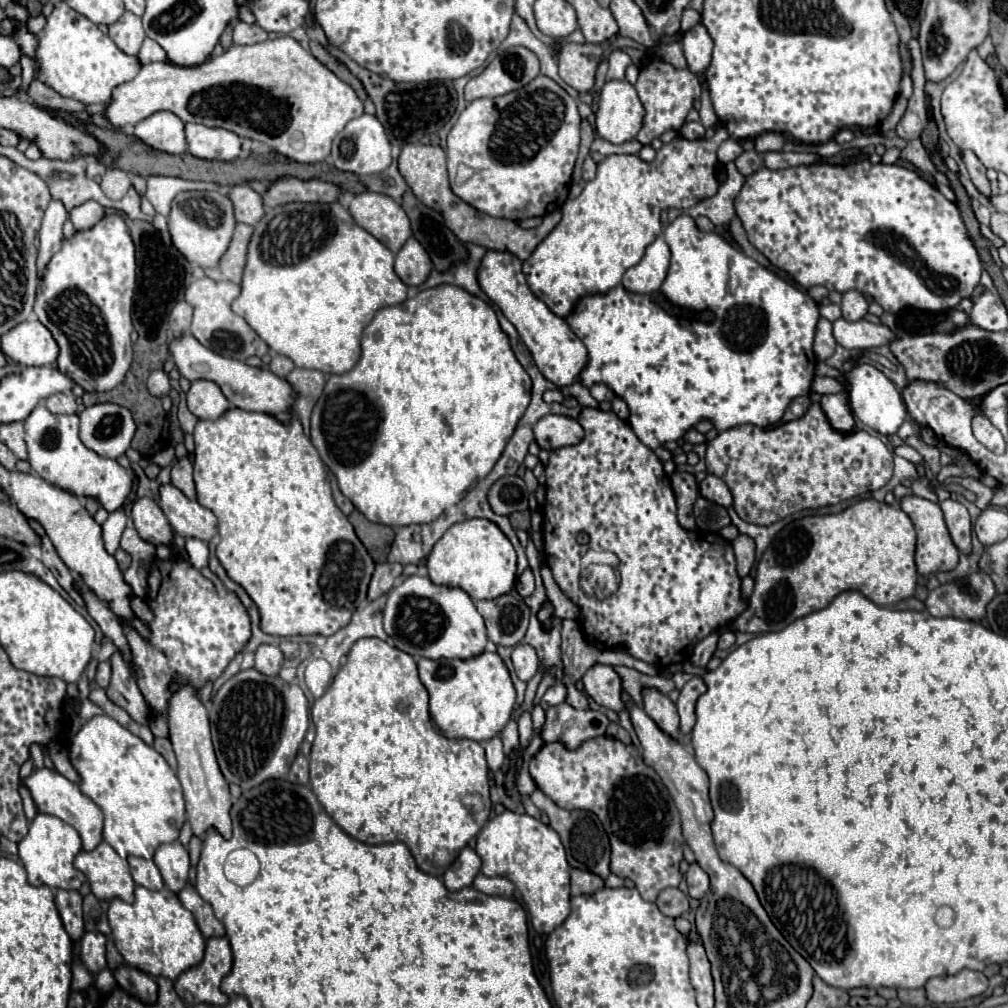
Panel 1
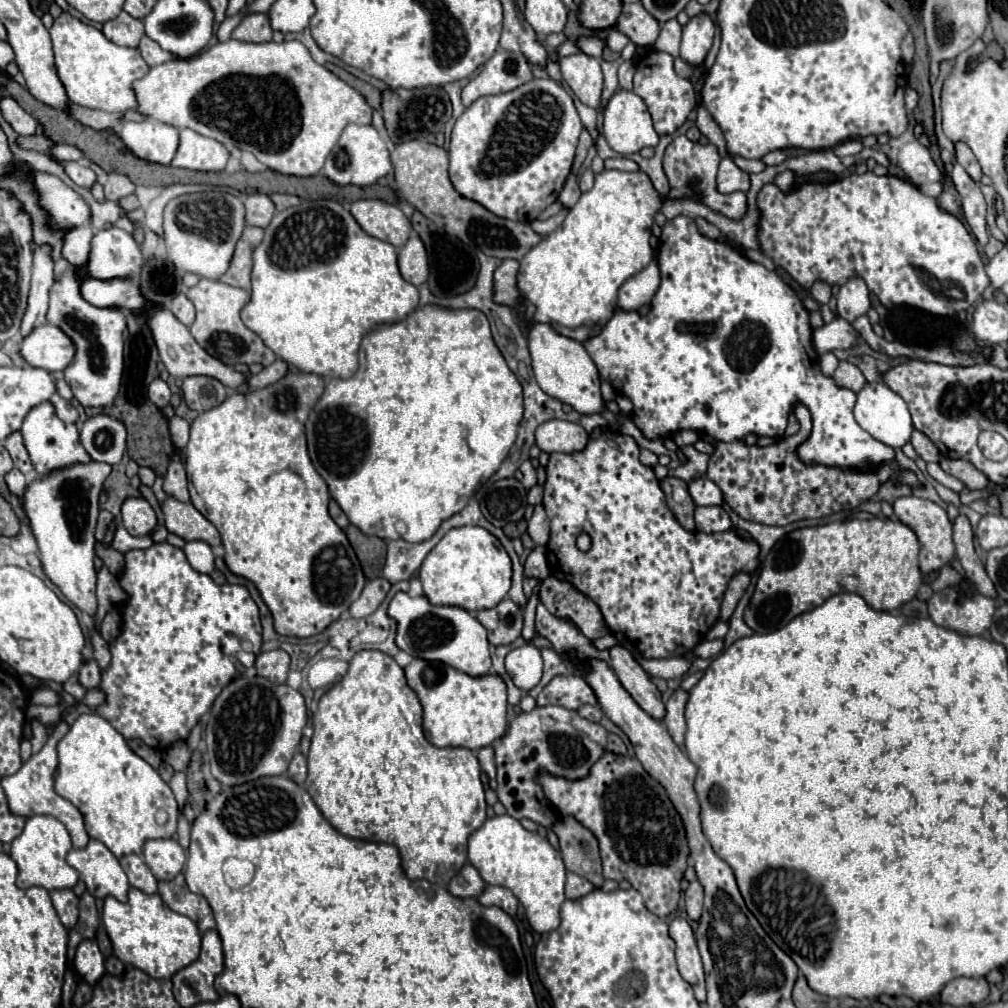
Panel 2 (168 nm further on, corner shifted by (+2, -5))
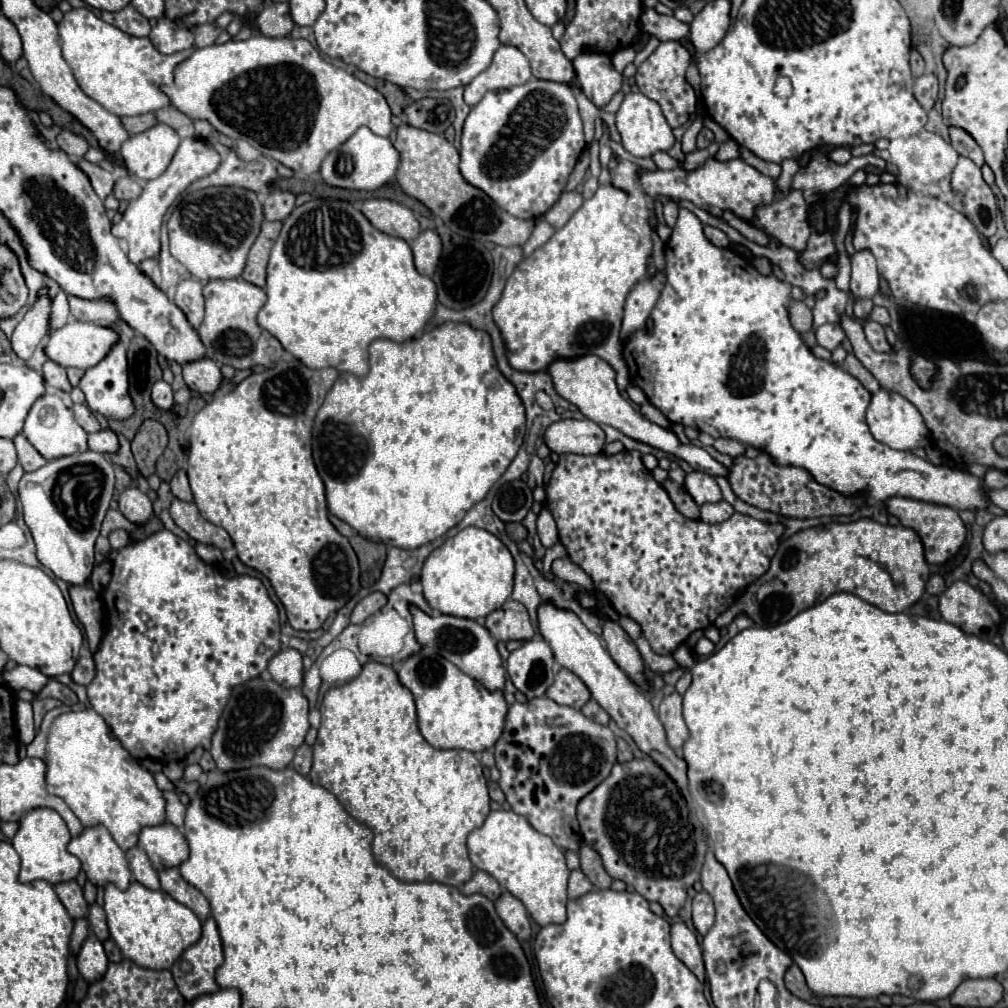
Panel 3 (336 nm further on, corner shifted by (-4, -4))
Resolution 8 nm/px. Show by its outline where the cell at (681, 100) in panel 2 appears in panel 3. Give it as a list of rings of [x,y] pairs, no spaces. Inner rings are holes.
[[[661,42],[659,48],[637,68],[635,74],[639,92],[659,102],[663,116],[667,118],[671,128],[685,124],[689,116],[695,112],[695,92],[691,84],[685,80],[685,70],[689,64],[691,64],[691,54],[681,42]]]

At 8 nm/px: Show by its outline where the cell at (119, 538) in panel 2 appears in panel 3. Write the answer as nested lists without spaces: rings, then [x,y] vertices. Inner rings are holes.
[[[113,530],[113,532],[109,534],[109,542],[111,542],[111,546],[113,546],[115,550],[119,550],[119,548],[127,546],[127,544],[131,542],[131,538],[129,538],[129,532],[125,532],[125,530]]]

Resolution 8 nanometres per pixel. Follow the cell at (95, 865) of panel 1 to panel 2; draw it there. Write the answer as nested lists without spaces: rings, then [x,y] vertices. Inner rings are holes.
[[[91,839],[85,849],[71,849],[67,863],[79,871],[93,897],[105,899],[111,895],[121,903],[127,901],[127,893],[131,889],[127,875],[117,857],[101,841]]]

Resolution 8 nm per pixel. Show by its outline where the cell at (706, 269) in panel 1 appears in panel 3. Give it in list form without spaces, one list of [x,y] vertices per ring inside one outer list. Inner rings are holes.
[[[679,208],[679,218],[677,224],[673,228],[673,234],[665,246],[665,256],[667,256],[667,282],[665,288],[655,304],[655,328],[651,332],[643,330],[643,332],[635,332],[635,336],[631,336],[631,340],[625,342],[623,346],[623,358],[629,366],[629,378],[631,384],[639,386],[647,400],[657,406],[667,420],[683,424],[683,426],[695,426],[699,432],[707,432],[713,438],[721,436],[721,438],[733,438],[745,446],[753,446],[761,452],[767,452],[771,456],[771,460],[777,466],[799,466],[803,470],[807,470],[815,482],[843,494],[843,496],[855,496],[855,494],[863,494],[867,506],[879,504],[891,496],[903,496],[903,498],[913,498],[913,500],[923,500],[923,502],[931,502],[931,504],[941,504],[941,506],[949,506],[955,510],[981,510],[989,506],[989,500],[985,498],[985,486],[983,480],[957,470],[957,468],[949,468],[949,466],[935,466],[925,458],[915,456],[913,452],[899,452],[899,450],[891,450],[889,446],[877,442],[871,432],[869,426],[865,422],[865,410],[871,402],[871,394],[865,390],[865,386],[853,378],[849,372],[845,372],[841,366],[815,358],[813,352],[803,344],[799,332],[795,332],[795,328],[789,322],[789,312],[785,308],[785,300],[791,292],[791,286],[777,280],[775,276],[763,276],[755,270],[755,266],[751,266],[749,262],[745,262],[743,258],[739,258],[737,254],[733,254],[727,248],[717,248],[713,246],[705,234],[703,234],[703,224],[699,222],[699,218],[695,214],[691,214],[685,208]]]

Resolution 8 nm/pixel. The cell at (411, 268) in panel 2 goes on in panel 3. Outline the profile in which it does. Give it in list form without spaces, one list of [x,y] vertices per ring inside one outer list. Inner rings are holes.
[[[423,230],[413,242],[411,250],[415,254],[415,268],[425,276],[431,276],[437,268],[441,256],[441,238],[435,230]]]

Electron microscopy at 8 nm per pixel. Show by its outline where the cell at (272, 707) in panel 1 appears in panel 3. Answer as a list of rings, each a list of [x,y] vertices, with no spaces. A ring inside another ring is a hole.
[[[285,648],[271,658],[267,670],[273,680],[249,680],[231,694],[211,744],[211,756],[217,768],[251,768],[255,764],[273,770],[287,768],[295,750],[303,744],[309,730],[309,704],[299,688],[303,684],[303,658],[297,650]]]

